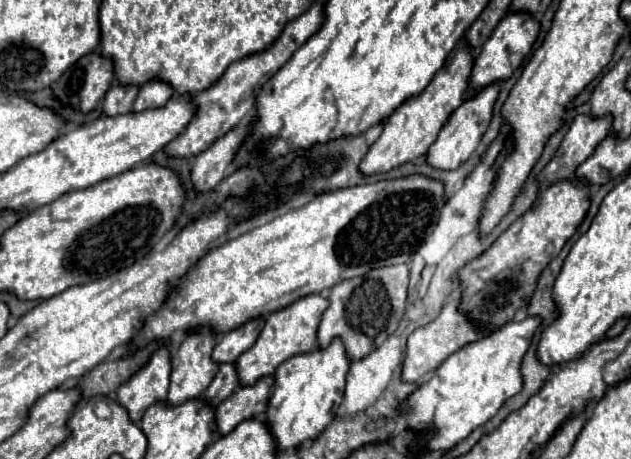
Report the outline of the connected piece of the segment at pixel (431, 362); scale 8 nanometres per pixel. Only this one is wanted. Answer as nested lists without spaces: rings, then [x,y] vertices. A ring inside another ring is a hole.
[[[452,299],[450,303],[446,303],[440,311],[440,315],[430,321],[424,327],[418,327],[406,343],[406,361],[402,363],[402,381],[406,383],[418,383],[422,377],[426,377],[428,373],[432,373],[440,363],[444,363],[452,353],[460,351],[464,345],[478,341],[482,337],[482,331],[472,325],[472,321],[468,321],[464,315],[460,315],[458,311],[458,299]]]

